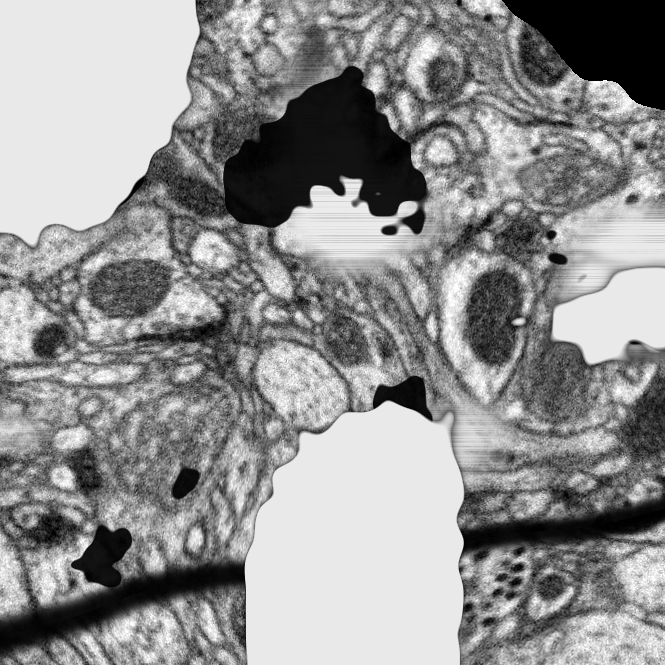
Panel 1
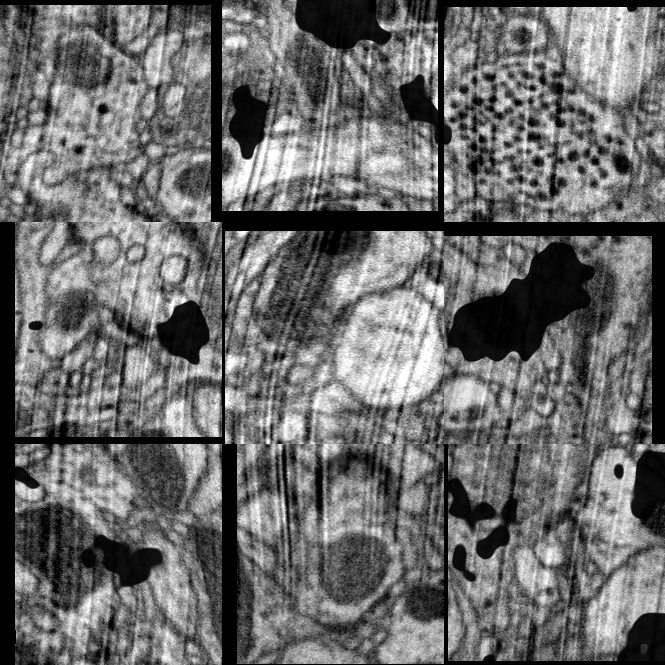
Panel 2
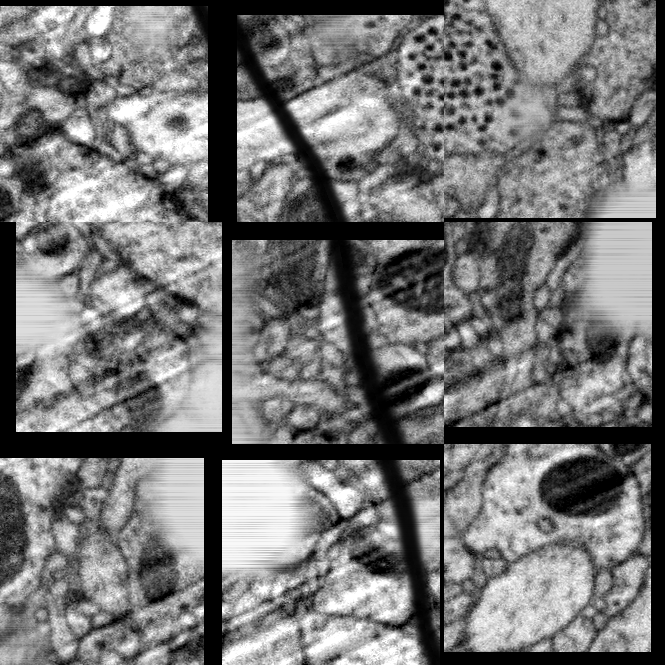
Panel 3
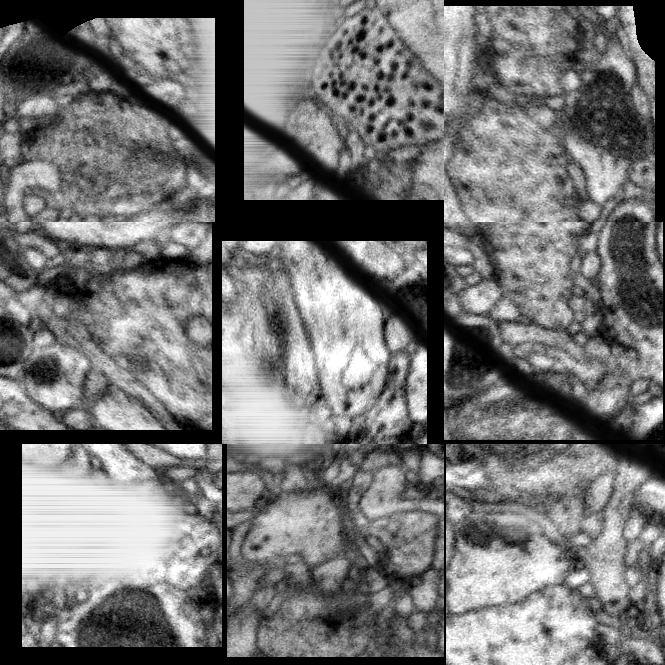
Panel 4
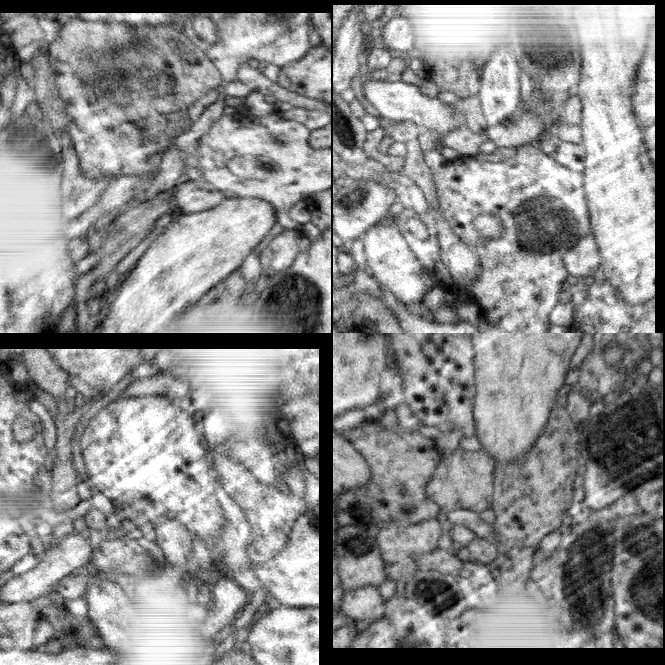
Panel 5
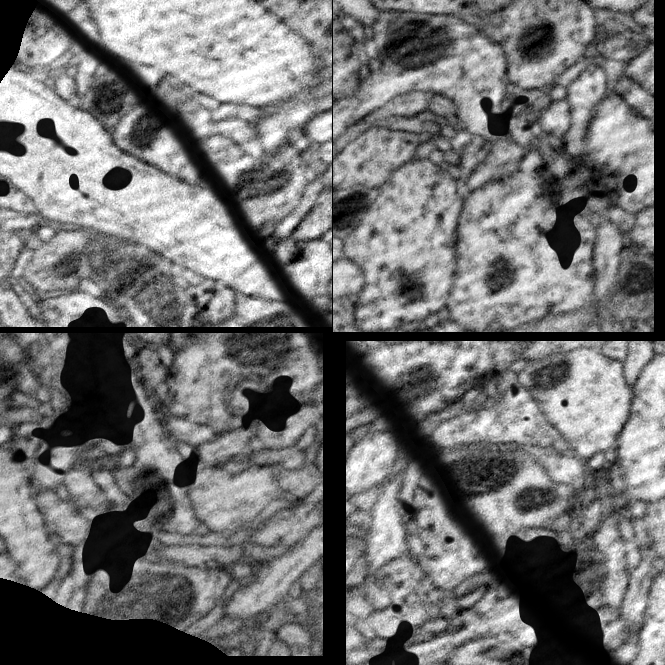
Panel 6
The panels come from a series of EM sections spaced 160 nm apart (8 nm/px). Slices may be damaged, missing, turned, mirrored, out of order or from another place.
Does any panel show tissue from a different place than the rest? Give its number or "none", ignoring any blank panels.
none

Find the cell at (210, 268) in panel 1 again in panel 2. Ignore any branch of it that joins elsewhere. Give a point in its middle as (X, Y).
(263, 519)

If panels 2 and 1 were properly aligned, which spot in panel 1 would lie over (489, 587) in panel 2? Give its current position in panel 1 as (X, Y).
(41, 401)

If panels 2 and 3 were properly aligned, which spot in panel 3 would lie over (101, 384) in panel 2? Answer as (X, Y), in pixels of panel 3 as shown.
(79, 319)

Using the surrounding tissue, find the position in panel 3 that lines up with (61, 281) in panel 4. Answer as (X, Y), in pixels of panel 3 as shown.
(76, 165)

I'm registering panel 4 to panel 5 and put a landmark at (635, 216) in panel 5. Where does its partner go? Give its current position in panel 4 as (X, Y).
(332, 292)

